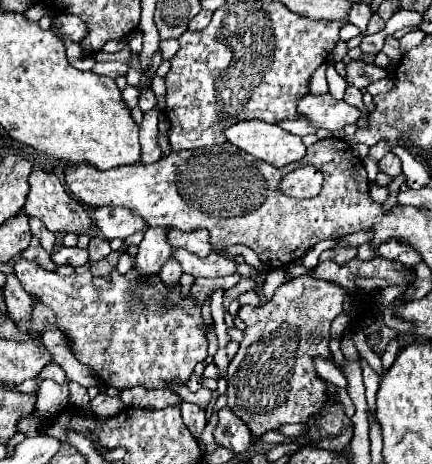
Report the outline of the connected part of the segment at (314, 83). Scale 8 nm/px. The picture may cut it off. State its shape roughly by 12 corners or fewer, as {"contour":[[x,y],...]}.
{"contour":[[329,63],[317,67],[311,79],[313,93],[327,91],[325,79]]}

